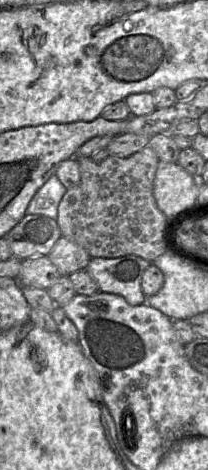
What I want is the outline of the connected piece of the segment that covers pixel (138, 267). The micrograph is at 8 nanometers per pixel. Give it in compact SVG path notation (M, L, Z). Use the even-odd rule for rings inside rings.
M135 255L118 258L93 257L85 270L97 283L99 291L120 295L128 304L137 306L146 303L141 278L150 264Z

